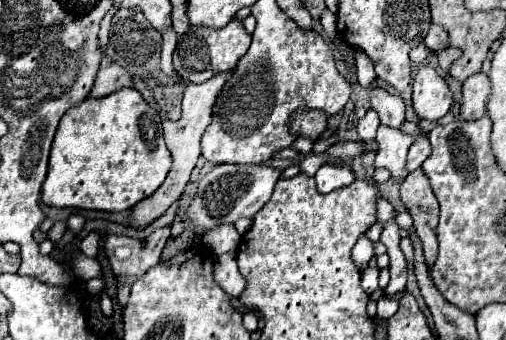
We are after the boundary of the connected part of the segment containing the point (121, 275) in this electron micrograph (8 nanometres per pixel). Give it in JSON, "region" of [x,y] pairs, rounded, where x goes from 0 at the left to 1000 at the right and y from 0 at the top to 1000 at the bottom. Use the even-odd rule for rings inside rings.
{"region":[[[336,668],[304,674],[285,703],[229,697],[229,691],[213,691],[206,703],[209,750],[221,744],[213,762],[217,762],[221,797],[233,826],[233,885],[241,903],[253,885],[261,832],[277,821],[316,762],[332,697],[336,697]],[[233,732],[245,732],[245,738],[233,744]]]}

